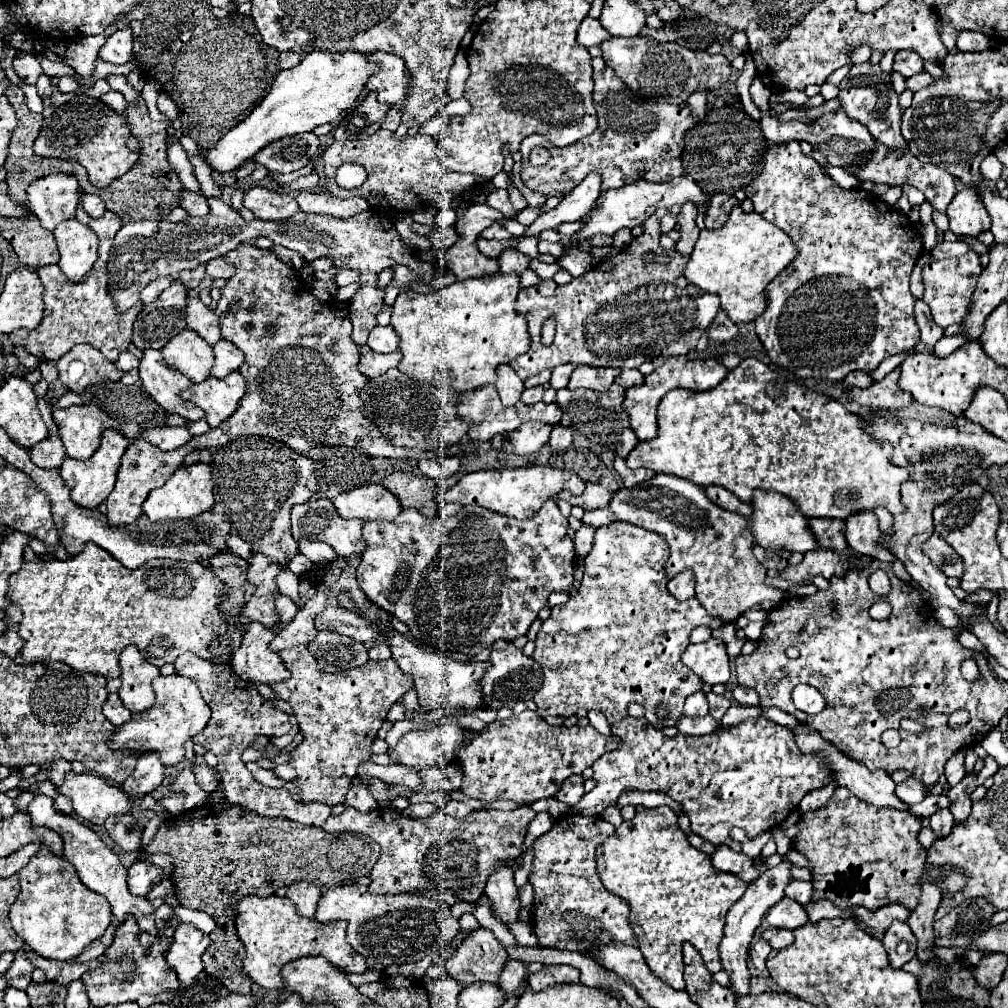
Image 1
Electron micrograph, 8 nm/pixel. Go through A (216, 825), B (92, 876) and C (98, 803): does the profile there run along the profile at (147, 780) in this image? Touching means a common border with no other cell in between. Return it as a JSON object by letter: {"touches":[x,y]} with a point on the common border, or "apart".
{"A":"apart","B":"apart","C":{"touches":[126,793]}}

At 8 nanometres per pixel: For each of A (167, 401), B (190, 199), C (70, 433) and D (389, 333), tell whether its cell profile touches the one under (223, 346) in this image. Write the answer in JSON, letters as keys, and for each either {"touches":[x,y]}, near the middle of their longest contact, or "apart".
{"A":"apart","B":"apart","C":"apart","D":"apart"}

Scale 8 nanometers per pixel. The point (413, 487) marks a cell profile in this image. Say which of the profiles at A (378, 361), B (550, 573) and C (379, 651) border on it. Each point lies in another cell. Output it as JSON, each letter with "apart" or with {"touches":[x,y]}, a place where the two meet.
{"A":"apart","B":{"touches":[420,511]},"C":"apart"}

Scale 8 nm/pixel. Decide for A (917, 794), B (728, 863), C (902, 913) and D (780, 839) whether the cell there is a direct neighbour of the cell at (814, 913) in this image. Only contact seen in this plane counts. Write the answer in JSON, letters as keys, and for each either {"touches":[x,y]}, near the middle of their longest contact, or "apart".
{"A":"apart","B":"apart","C":{"touches":[856,918]},"D":"apart"}

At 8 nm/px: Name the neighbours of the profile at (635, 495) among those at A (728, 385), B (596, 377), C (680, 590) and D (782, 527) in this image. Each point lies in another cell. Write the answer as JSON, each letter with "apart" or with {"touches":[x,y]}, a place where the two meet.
{"A":{"touches":[681,477]},"B":"apart","C":{"touches":[693,578]},"D":{"touches":[750,531]}}

